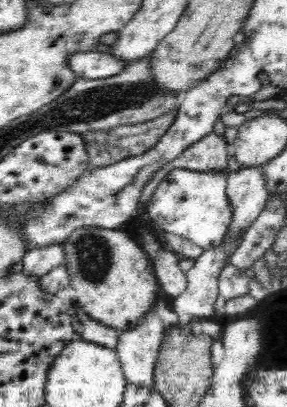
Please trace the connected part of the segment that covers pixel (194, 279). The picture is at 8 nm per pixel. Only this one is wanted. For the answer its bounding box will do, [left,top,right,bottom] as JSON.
[170,237,242,330]

